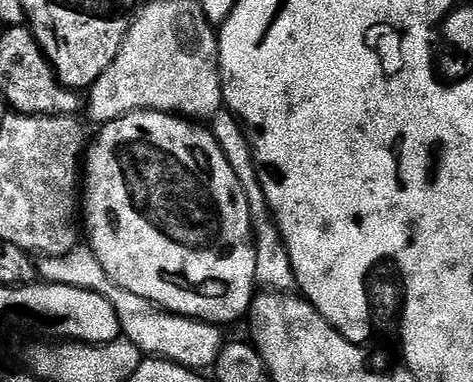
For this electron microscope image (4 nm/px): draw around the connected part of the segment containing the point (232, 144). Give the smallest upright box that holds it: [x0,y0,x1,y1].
[211,108,297,292]

